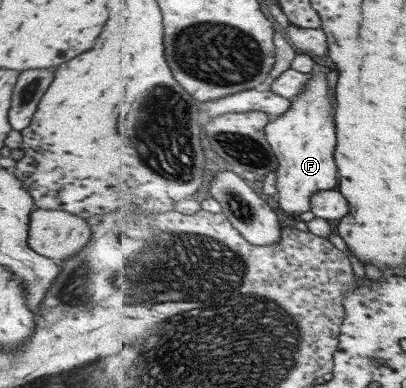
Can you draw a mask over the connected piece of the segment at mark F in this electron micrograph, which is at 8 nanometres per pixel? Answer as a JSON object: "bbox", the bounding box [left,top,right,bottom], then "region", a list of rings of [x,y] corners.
{"bbox":[266,72,340,216],"region":[[[312,72],[311,78],[305,83],[305,91],[299,93],[292,100],[292,107],[279,117],[274,117],[272,122],[266,127],[266,135],[269,143],[273,147],[273,153],[278,157],[280,166],[276,171],[276,201],[280,208],[287,214],[293,213],[295,216],[301,213],[312,211],[312,195],[327,189],[337,189],[340,185],[337,179],[338,165],[335,165],[336,145],[337,145],[337,125],[336,113],[333,113],[334,94],[329,93],[329,83],[327,75],[322,72]]]}

